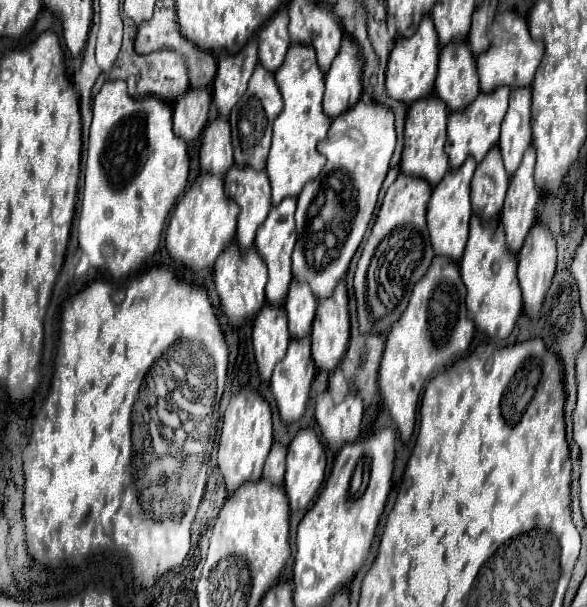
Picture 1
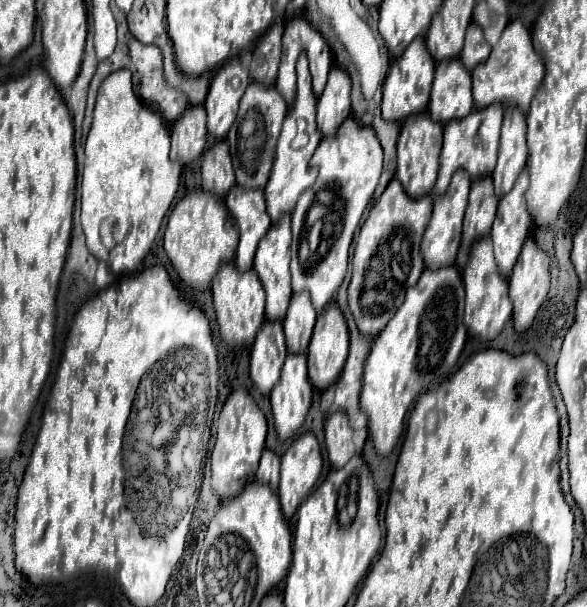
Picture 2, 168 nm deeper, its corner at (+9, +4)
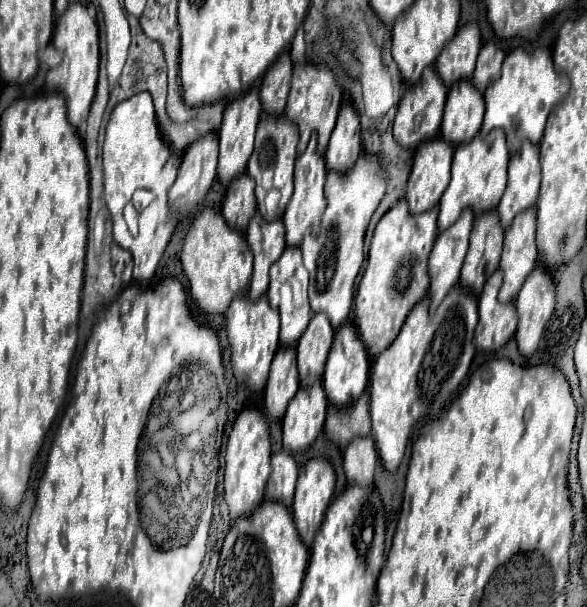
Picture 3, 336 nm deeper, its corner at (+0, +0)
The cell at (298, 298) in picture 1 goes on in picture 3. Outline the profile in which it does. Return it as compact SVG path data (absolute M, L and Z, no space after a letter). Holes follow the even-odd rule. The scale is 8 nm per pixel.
M316 313L310 319L300 341L296 343L300 385L312 385L316 379L322 377L326 355L332 345L332 337L334 337L334 329L326 313Z

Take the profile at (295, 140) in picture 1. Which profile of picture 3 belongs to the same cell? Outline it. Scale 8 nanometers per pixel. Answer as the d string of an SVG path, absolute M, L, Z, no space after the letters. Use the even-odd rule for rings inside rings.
M312 133L306 151L296 159L296 167L294 167L294 193L292 193L292 199L288 201L284 217L282 217L284 227L286 227L286 245L288 247L294 247L294 245L302 243L302 237L304 237L304 233L308 229L312 229L312 233L318 233L320 217L322 217L322 213L326 209L324 179L326 179L326 161L324 161L324 155L318 151L316 133Z

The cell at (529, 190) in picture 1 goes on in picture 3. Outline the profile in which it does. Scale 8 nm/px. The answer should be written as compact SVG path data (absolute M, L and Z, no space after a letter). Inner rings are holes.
M536 207L518 213L504 233L504 251L500 269L504 271L504 285L500 291L502 301L512 301L522 287L522 281L538 263L536 247Z

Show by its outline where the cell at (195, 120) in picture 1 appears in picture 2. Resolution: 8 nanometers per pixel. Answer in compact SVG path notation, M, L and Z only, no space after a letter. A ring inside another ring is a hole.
M203 105L189 107L171 127L171 157L181 165L191 165L199 159L207 145L205 129L207 113Z

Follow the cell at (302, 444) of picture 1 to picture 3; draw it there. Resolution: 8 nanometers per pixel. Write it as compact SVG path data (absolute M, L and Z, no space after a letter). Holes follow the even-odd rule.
M312 457L300 467L296 493L294 493L294 523L306 547L312 547L314 533L318 531L324 511L332 501L336 475L328 459Z

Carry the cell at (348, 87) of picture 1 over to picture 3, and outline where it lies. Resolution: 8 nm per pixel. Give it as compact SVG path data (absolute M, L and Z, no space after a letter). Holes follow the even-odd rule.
M344 103L338 113L336 127L326 149L326 167L346 171L362 151L358 113L350 103Z

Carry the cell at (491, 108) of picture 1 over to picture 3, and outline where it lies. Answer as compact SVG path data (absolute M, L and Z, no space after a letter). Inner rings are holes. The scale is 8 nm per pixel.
M494 129L494 133L488 135L476 135L472 141L462 143L454 151L454 161L452 161L452 177L450 185L444 191L440 199L440 215L438 215L438 231L448 229L462 209L472 209L476 215L484 213L486 209L492 209L498 205L504 187L506 187L506 167L508 167L510 151L506 145L506 133L502 129Z

